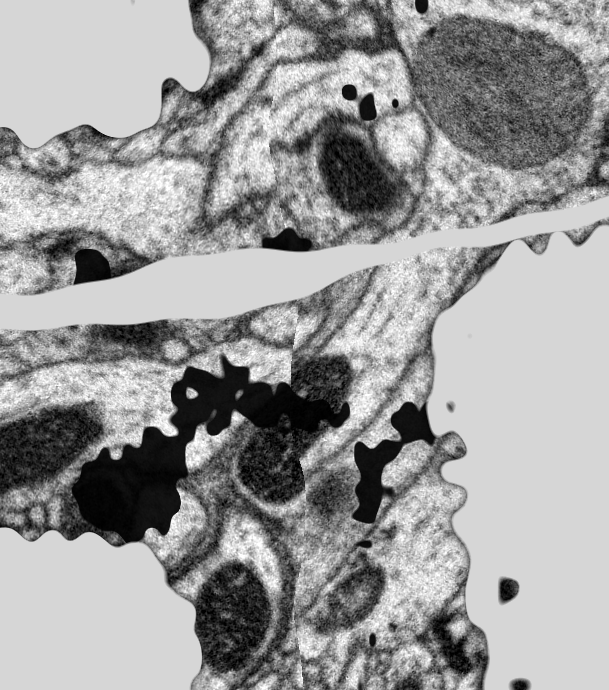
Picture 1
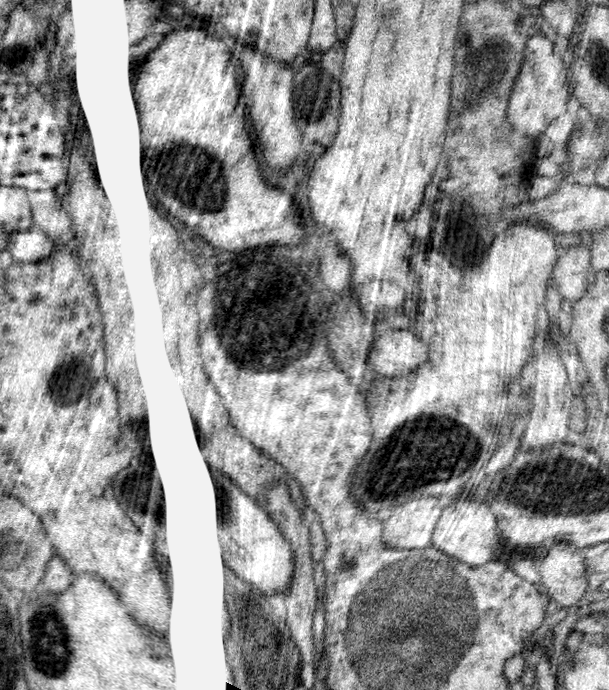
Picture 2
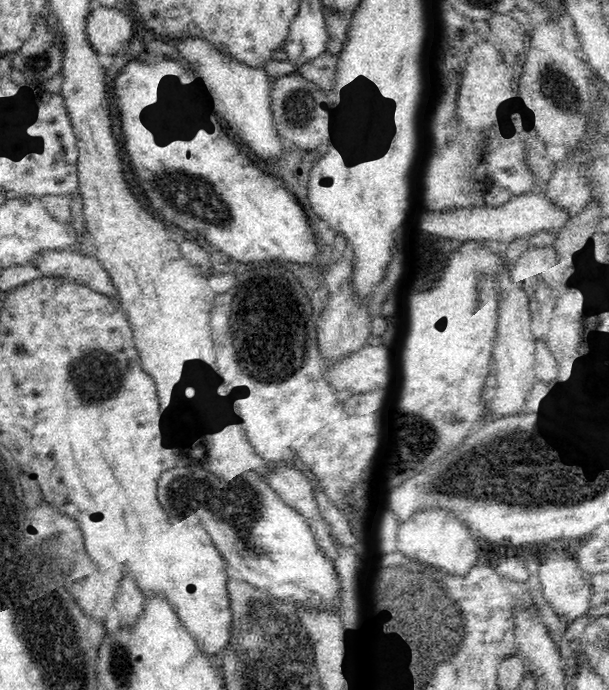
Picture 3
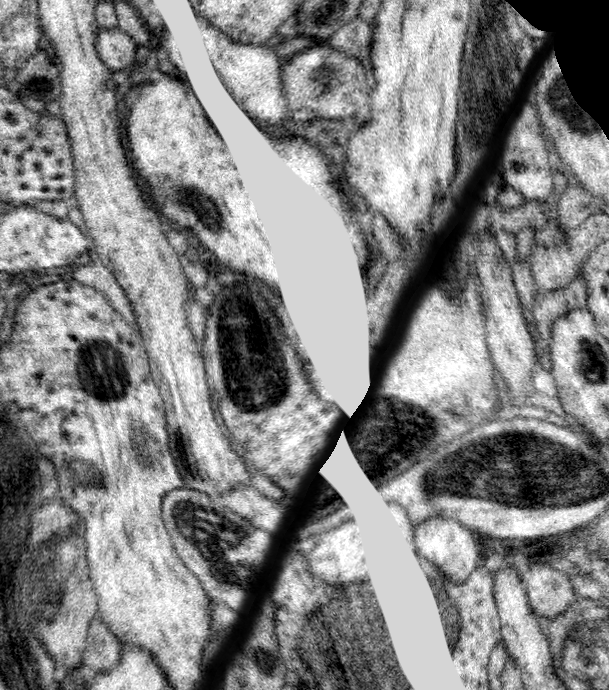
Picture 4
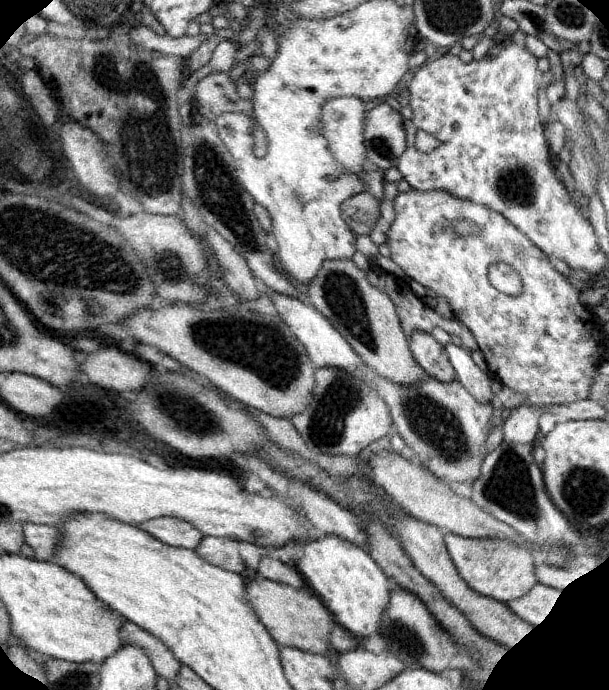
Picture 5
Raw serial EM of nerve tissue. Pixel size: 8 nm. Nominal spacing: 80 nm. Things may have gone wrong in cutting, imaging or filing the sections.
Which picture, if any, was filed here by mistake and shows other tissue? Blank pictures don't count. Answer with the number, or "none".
5

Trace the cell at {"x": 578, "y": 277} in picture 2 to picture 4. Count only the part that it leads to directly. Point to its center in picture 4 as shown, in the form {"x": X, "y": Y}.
{"x": 554, "y": 267}

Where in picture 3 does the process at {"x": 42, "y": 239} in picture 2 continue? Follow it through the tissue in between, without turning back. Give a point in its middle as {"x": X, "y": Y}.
{"x": 72, "y": 265}

